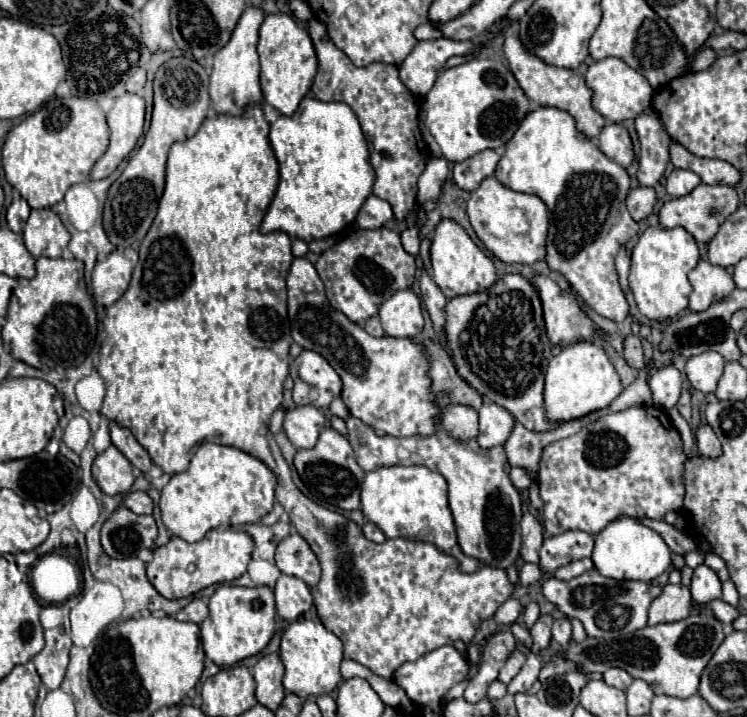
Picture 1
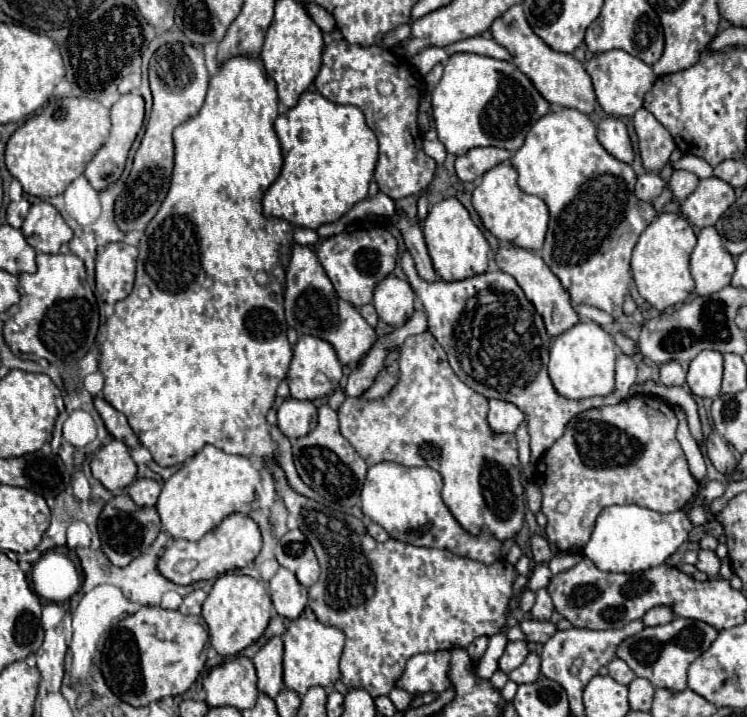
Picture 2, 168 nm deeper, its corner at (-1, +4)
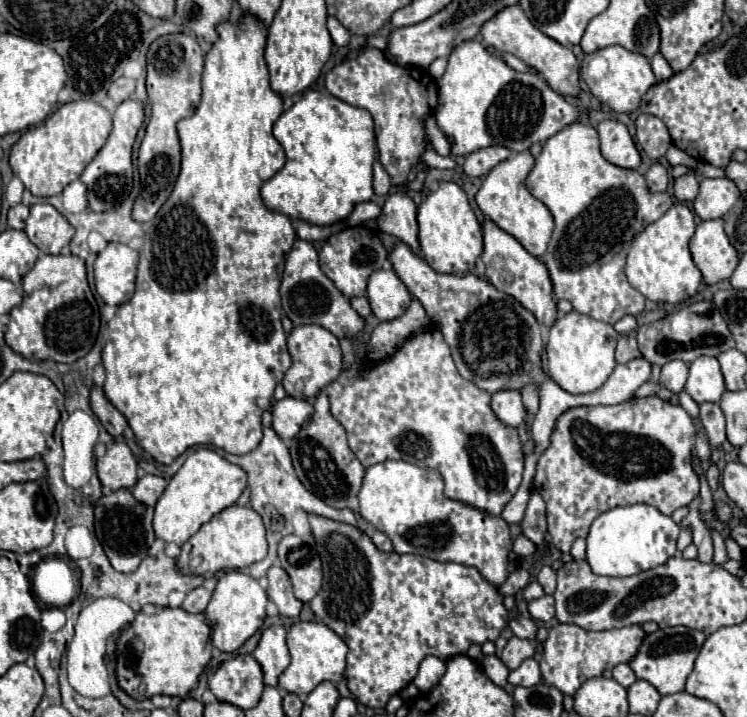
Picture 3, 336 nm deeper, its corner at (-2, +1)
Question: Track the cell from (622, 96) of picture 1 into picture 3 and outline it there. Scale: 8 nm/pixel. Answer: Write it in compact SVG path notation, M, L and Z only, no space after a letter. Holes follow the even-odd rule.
M620 45L604 47L596 55L600 55L608 63L608 71L606 71L606 75L602 79L594 79L586 71L582 73L584 81L588 83L588 87L592 91L592 95L602 105L606 105L610 111L614 111L614 113L632 113L632 111L638 111L642 95L656 83L654 73L650 69L650 61L646 57L638 55L638 53L632 53L632 51L624 49L624 47L620 47Z

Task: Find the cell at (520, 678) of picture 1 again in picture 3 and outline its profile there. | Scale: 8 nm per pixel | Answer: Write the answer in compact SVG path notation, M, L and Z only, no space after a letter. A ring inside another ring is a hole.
M526 659L518 669L510 671L508 675L508 683L512 683L514 687L532 687L532 685L538 685L542 679L540 675L540 667L538 667L538 661L536 659Z

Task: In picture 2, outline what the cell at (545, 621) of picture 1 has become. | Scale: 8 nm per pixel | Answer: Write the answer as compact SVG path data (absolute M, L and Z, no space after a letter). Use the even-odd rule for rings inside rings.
M543 588L537 592L537 600L535 600L535 606L531 608L531 616L535 620L549 620L551 612L553 612L553 602L549 592Z

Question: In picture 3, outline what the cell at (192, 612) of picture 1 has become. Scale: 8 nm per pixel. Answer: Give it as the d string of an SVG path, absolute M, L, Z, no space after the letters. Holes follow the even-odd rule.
M196 587L194 591L188 593L186 601L182 603L182 609L188 611L188 613L204 613L210 597L212 597L210 591L206 591L204 587Z

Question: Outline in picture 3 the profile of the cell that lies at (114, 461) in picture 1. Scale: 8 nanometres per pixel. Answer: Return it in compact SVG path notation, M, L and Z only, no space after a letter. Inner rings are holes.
M114 441L108 445L106 455L96 461L96 471L100 483L110 491L130 489L138 481L136 457L124 441Z

